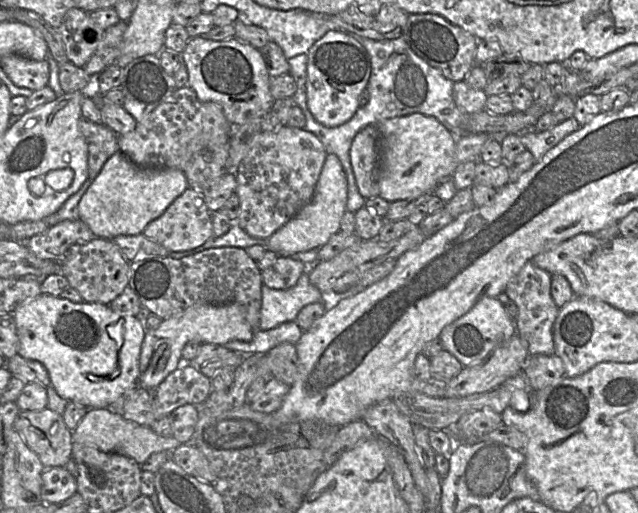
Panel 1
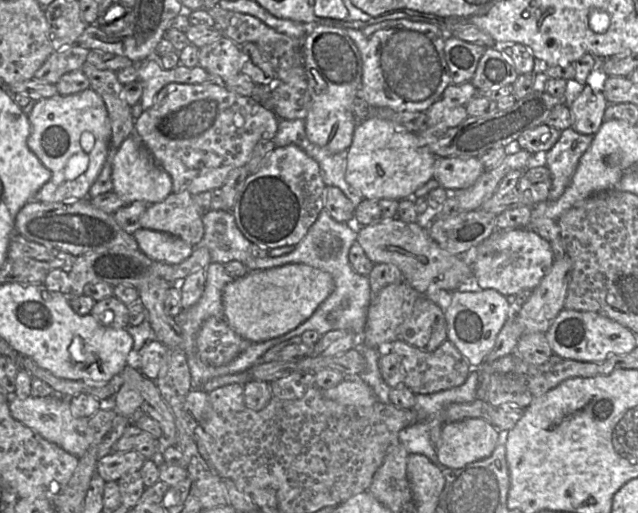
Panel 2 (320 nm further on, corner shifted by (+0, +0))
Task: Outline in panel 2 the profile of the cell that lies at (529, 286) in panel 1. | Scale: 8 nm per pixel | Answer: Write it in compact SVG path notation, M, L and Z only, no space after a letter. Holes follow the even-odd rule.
M496 229L479 245L479 256L473 265L474 281L480 289L494 289L504 296L534 290L549 273L554 258L551 243L532 229Z

